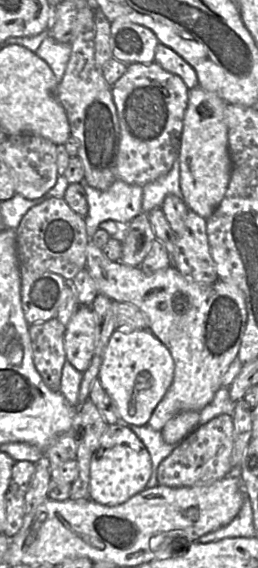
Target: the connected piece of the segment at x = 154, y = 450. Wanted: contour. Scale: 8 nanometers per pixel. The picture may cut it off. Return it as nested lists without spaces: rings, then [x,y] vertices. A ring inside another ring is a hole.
[[[148,425],[128,426],[143,442],[151,457],[152,472],[146,488],[156,487],[158,486],[158,467],[160,463],[172,453],[177,445],[167,444],[163,440],[161,432],[149,428]]]

